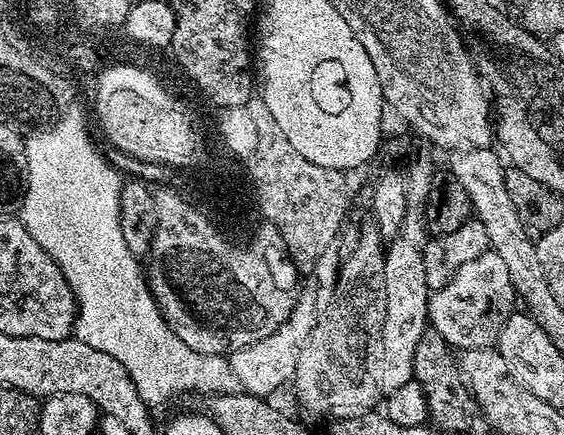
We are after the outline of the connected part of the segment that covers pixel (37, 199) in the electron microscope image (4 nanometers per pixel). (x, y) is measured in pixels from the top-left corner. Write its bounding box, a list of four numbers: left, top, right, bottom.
[19,109,238,405]

